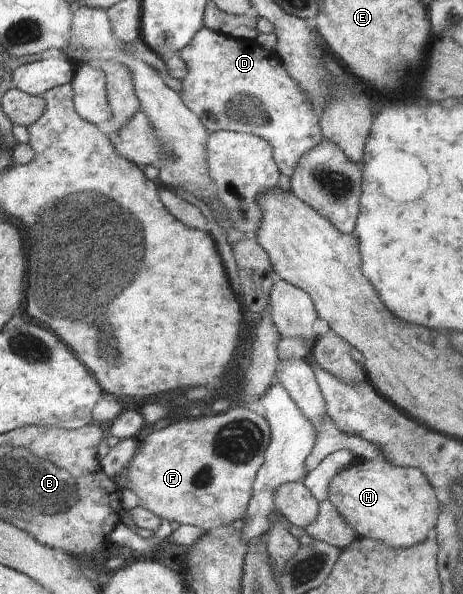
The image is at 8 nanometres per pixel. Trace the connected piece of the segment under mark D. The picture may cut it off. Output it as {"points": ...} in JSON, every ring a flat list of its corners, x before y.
{"points":[[202,26,178,55,187,65,179,96,210,134,230,130,264,138,272,146,280,173,289,177,300,157,323,140,319,117,275,50]]}

